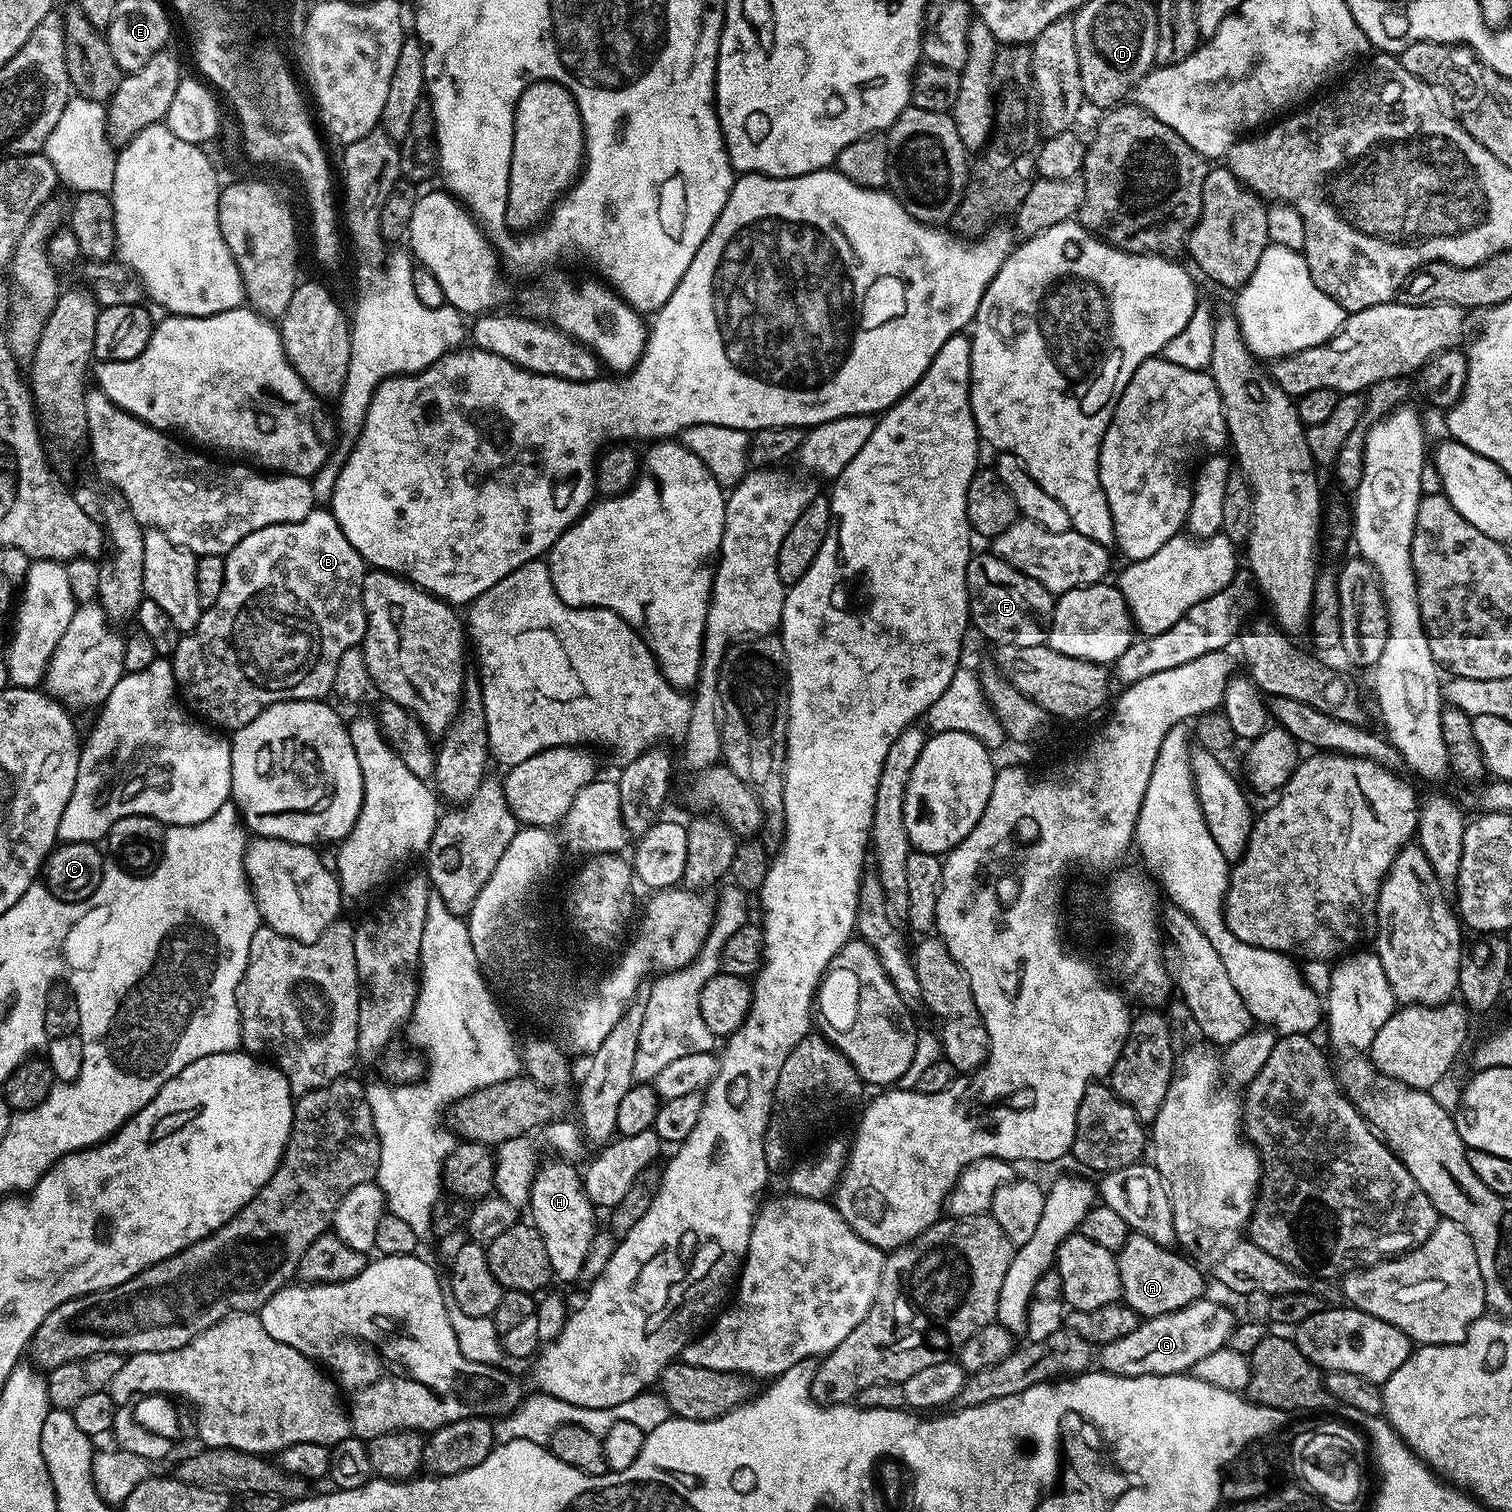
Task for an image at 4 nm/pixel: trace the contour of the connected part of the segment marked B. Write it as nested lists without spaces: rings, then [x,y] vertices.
[[[313,510],[306,518],[293,524],[275,524],[266,526],[262,530],[254,530],[254,534],[246,534],[246,538],[238,542],[238,546],[228,551],[228,555],[224,557],[224,565],[226,566],[226,582],[222,582],[222,594],[218,594],[216,607],[205,608],[201,611],[198,626],[191,632],[181,635],[176,652],[170,657],[172,673],[183,703],[209,725],[220,730],[225,730],[224,728],[235,730],[246,726],[254,718],[258,718],[258,714],[262,714],[264,708],[272,704],[281,704],[283,700],[319,700],[327,697],[332,692],[334,674],[338,670],[338,662],[342,654],[346,654],[346,650],[357,647],[363,641],[366,630],[366,614],[364,613],[366,565],[358,554],[358,550],[354,550],[354,546],[346,542],[346,534],[342,534],[331,511]]]

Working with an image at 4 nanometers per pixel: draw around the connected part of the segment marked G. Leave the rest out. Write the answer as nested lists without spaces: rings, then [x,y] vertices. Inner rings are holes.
[[[1201,1298],[1195,1300],[1190,1306],[1182,1306],[1182,1310],[1174,1310],[1170,1314],[1162,1314],[1161,1316],[1149,1316],[1141,1319],[1138,1330],[1134,1330],[1131,1334],[1125,1334],[1123,1338],[1118,1338],[1118,1342],[1110,1342],[1103,1345],[1098,1352],[1098,1368],[1101,1372],[1109,1372],[1115,1376],[1178,1376],[1181,1374],[1191,1373],[1192,1367],[1198,1363],[1199,1359],[1206,1358],[1206,1354],[1214,1354],[1214,1350],[1225,1347],[1228,1339],[1232,1336],[1232,1329],[1236,1327],[1238,1320],[1237,1317],[1232,1317],[1232,1312],[1224,1304],[1215,1304],[1214,1301],[1208,1300],[1209,1298]]]

